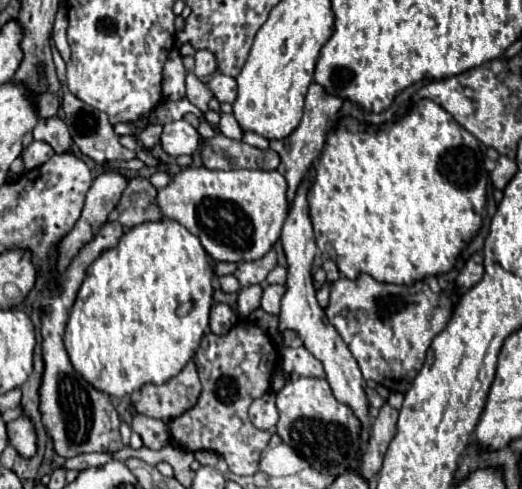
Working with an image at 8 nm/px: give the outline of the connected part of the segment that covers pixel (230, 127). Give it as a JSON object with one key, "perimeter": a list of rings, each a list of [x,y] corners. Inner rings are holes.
{"perimeter":[[[220,113],[219,131],[231,139],[237,139],[241,141],[243,139],[243,131],[239,127],[239,123],[235,121],[233,115],[227,115],[227,113]]]}

